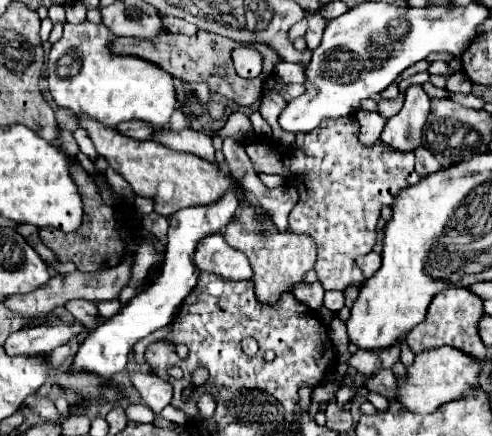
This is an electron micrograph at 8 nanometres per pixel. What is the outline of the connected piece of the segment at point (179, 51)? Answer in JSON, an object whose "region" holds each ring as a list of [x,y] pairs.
{"region":[[[163,30],[153,42],[151,40],[143,40],[143,38],[115,38],[109,48],[113,54],[123,54],[123,56],[139,56],[143,60],[149,60],[153,64],[157,64],[159,68],[163,68],[165,72],[173,74],[175,78],[183,78],[185,82],[209,82],[211,92],[221,94],[225,98],[235,100],[241,106],[251,106],[263,90],[263,82],[267,76],[273,74],[273,66],[279,62],[279,56],[271,50],[271,48],[263,48],[261,44],[253,44],[253,48],[263,56],[263,72],[257,78],[241,78],[235,68],[233,68],[233,60],[231,60],[231,52],[235,48],[243,46],[241,42],[223,38],[223,36],[215,36],[211,32],[197,32],[193,38],[185,38],[185,36],[177,36],[171,34],[167,30]]]}

